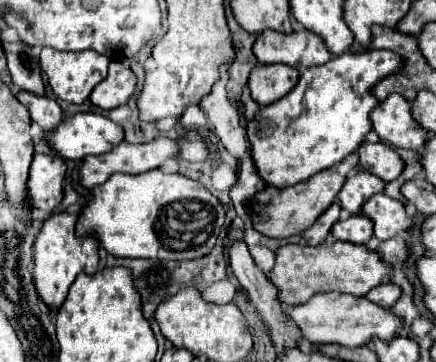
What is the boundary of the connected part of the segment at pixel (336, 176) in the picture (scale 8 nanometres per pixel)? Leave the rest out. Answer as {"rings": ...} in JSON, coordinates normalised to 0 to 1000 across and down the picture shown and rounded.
{"rings":[[[810,420],[787,448],[778,448],[773,459],[759,459],[741,475],[727,475],[722,486],[713,486],[713,492],[677,508],[677,514],[663,514],[663,519],[649,519],[649,525],[631,519],[631,514],[612,514],[576,558],[585,630],[617,657],[663,657],[663,652],[700,641],[764,564],[768,541],[782,530],[782,519],[796,497],[800,475],[814,470],[819,453],[823,453],[823,425]]]}

